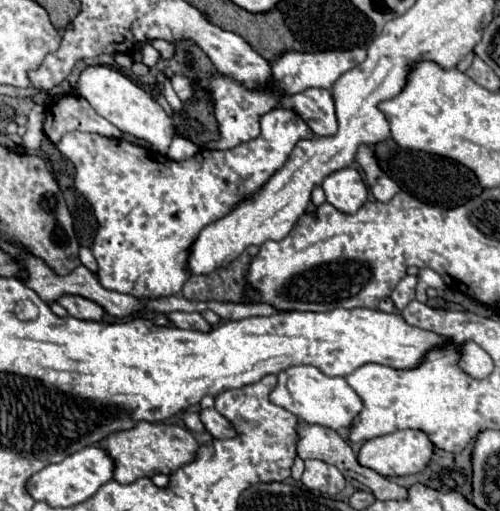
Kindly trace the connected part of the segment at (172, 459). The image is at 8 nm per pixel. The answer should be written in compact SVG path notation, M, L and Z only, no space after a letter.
M139 423L135 429L129 431L119 431L107 437L105 441L99 443L103 449L109 451L113 461L117 463L115 467L115 481L119 483L133 483L141 477L153 477L157 473L171 475L177 469L181 469L187 463L193 463L199 451L197 439L183 427L179 425L169 425L169 423Z

